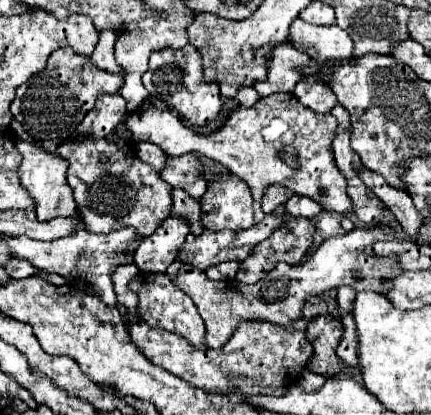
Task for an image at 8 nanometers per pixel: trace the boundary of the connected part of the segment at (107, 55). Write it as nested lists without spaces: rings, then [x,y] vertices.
[[[114,30],[99,31],[99,43],[91,55],[91,61],[95,61],[97,67],[103,67],[105,71],[115,71],[115,73],[123,75],[123,69],[116,63],[113,55],[117,38],[118,34]]]

